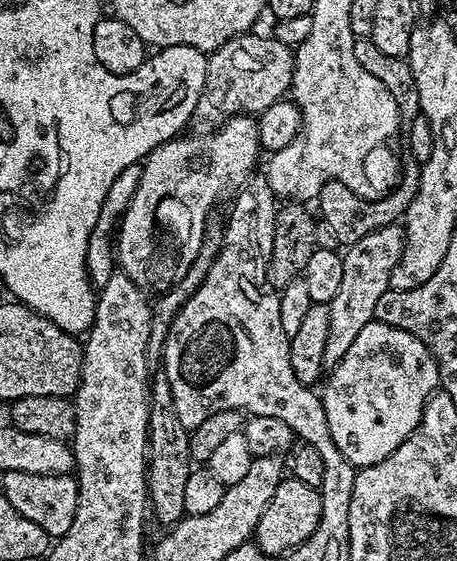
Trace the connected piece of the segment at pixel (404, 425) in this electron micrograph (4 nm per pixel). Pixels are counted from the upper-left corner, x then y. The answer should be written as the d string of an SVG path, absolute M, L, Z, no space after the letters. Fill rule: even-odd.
M377 320L364 324L364 329L360 336L356 336L352 348L348 348L344 360L340 360L340 364L333 367L329 374L325 379L326 391L322 390L320 394L324 412L327 413L328 428L337 448L344 452L355 468L380 464L380 460L392 456L392 452L396 452L396 448L400 448L408 436L412 436L416 424L420 424L426 401L440 386L438 365L426 345L415 334Z

